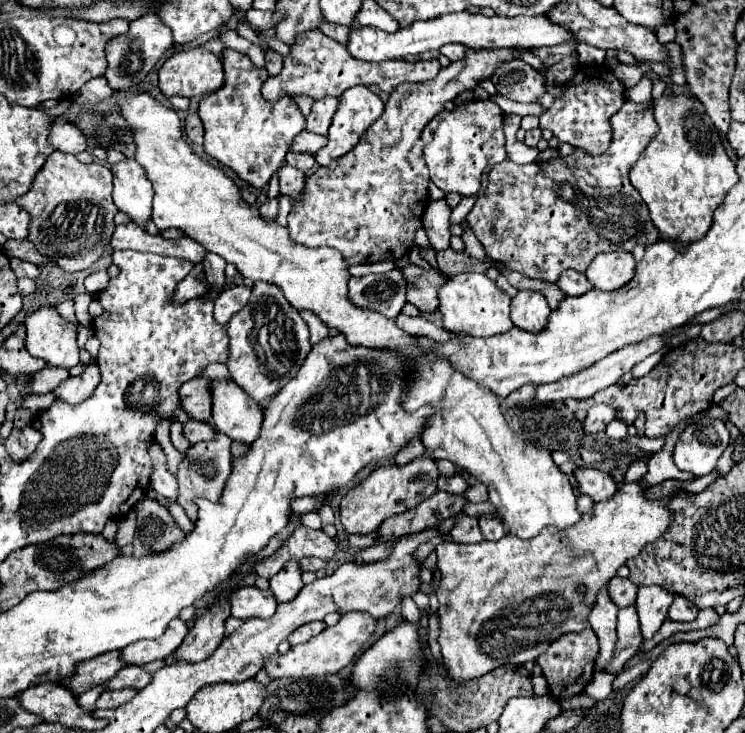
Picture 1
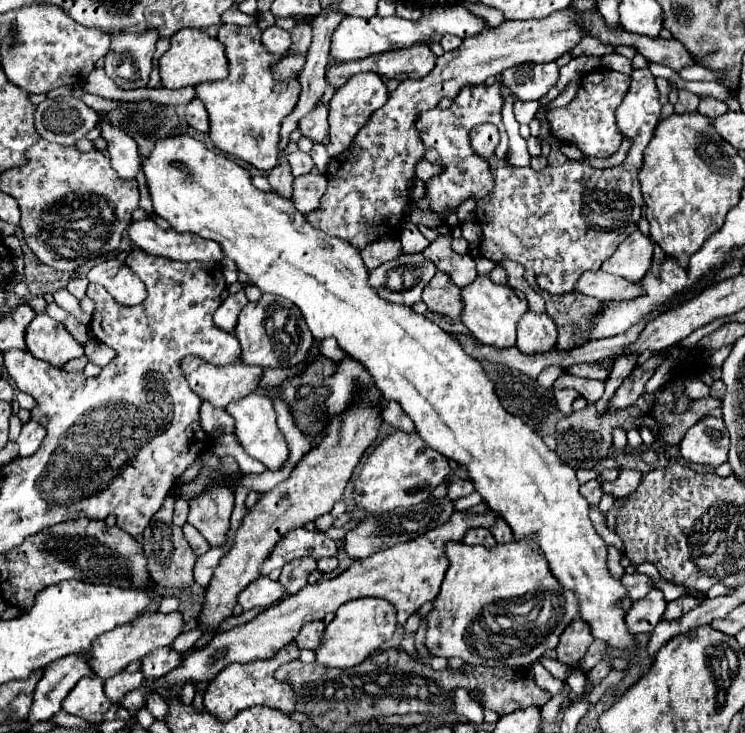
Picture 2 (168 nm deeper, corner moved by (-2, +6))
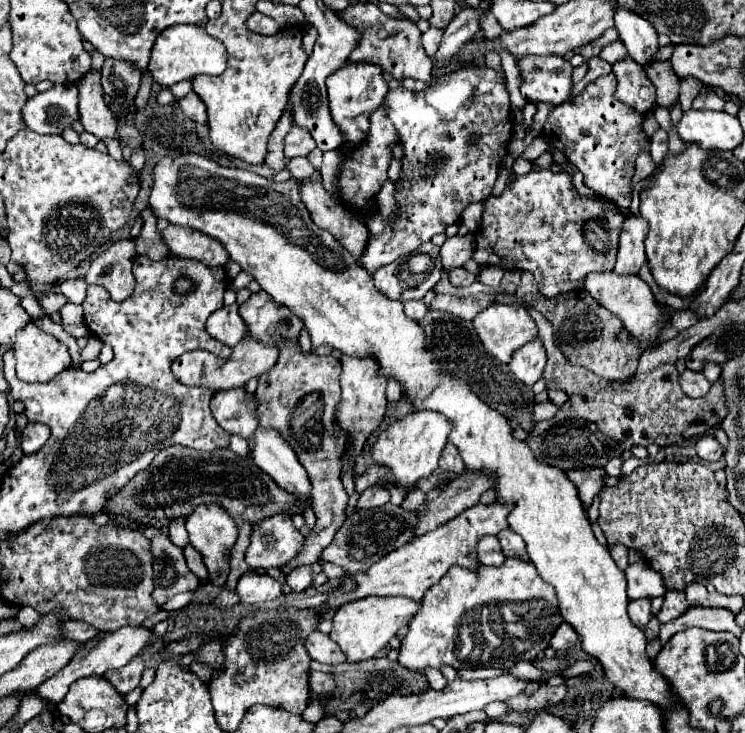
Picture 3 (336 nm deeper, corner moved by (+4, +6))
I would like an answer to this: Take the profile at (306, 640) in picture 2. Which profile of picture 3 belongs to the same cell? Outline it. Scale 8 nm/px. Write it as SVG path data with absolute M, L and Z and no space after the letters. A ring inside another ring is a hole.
M314 631L308 635L308 641L306 641L306 649L310 653L310 657L314 661L320 661L320 663L344 663L346 661L346 655L340 651L340 647L324 633L320 631Z

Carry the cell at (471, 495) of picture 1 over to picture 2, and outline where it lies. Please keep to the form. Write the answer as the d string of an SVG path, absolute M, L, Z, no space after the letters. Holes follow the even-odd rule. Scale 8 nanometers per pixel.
M452 475L446 481L448 481L448 497L454 499L454 501L460 499L460 497L470 495L474 491L474 483L470 479L460 479L460 477Z

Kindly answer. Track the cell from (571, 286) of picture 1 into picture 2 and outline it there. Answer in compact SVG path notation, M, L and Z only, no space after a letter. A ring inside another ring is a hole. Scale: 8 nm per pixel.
M590 271L580 275L574 289L602 301L604 297L634 297L634 293L638 293L638 283L614 277L610 273Z

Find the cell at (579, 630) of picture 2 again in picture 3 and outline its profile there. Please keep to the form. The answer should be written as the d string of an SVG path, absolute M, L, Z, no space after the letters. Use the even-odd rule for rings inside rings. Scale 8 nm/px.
M562 623L556 631L554 631L554 637L550 639L550 647L556 651L556 653L564 653L570 645L574 645L578 639L578 633L568 625L568 623Z

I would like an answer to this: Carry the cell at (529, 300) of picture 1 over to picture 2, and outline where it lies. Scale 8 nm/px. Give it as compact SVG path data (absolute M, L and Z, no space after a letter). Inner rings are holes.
M528 309L518 321L516 347L522 353L546 353L556 341L556 325L548 313L536 313Z

